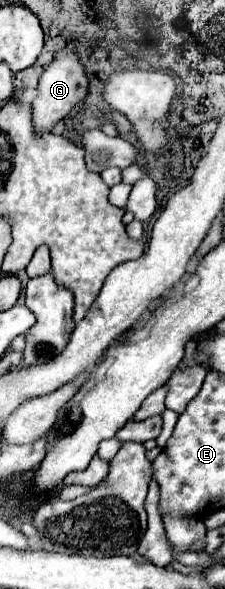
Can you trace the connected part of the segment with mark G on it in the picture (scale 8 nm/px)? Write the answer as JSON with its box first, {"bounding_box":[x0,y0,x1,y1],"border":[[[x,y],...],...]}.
{"bounding_box":[33,51,89,133],"border":[[[61,51],[57,59],[43,71],[39,77],[39,87],[37,87],[37,97],[33,101],[33,125],[37,133],[51,131],[57,121],[61,121],[77,103],[83,103],[87,97],[89,81],[85,75],[85,67],[79,61],[79,55],[73,51]]]}

